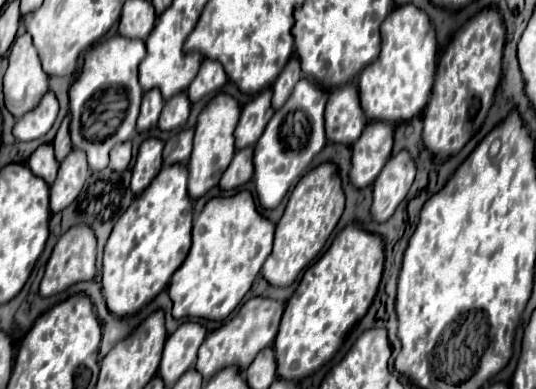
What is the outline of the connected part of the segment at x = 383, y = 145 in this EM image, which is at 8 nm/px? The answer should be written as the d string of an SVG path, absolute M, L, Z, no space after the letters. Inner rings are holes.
M369 121L361 139L353 143L353 167L351 167L351 183L355 187L367 187L375 181L383 165L387 163L393 147L393 125Z

